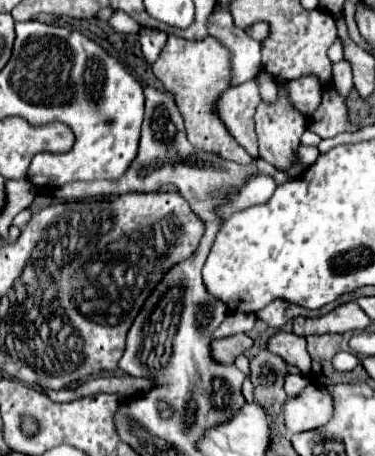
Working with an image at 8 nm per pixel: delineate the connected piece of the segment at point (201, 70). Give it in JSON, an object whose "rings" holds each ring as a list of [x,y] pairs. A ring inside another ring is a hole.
{"rings":[[[169,36],[165,48],[153,64],[153,74],[163,82],[163,86],[173,94],[179,112],[185,120],[187,138],[195,148],[215,152],[227,160],[249,164],[253,158],[229,136],[221,118],[213,112],[213,104],[217,104],[217,96],[231,88],[231,56],[229,50],[217,42],[213,36],[205,40],[181,40],[179,36]]]}

